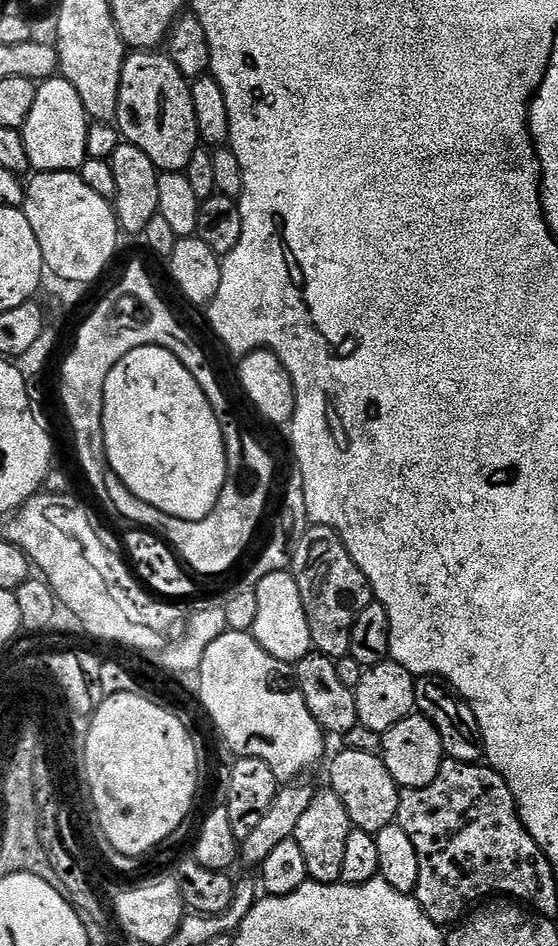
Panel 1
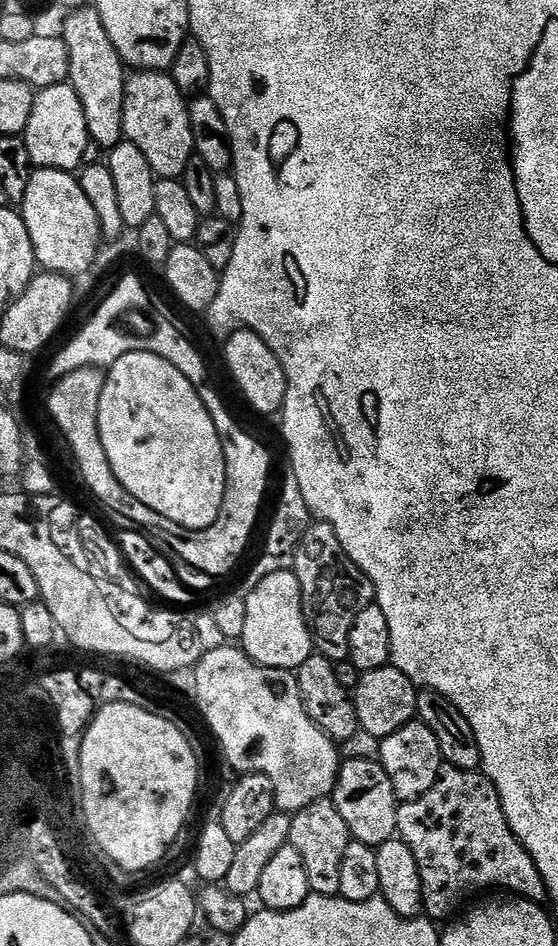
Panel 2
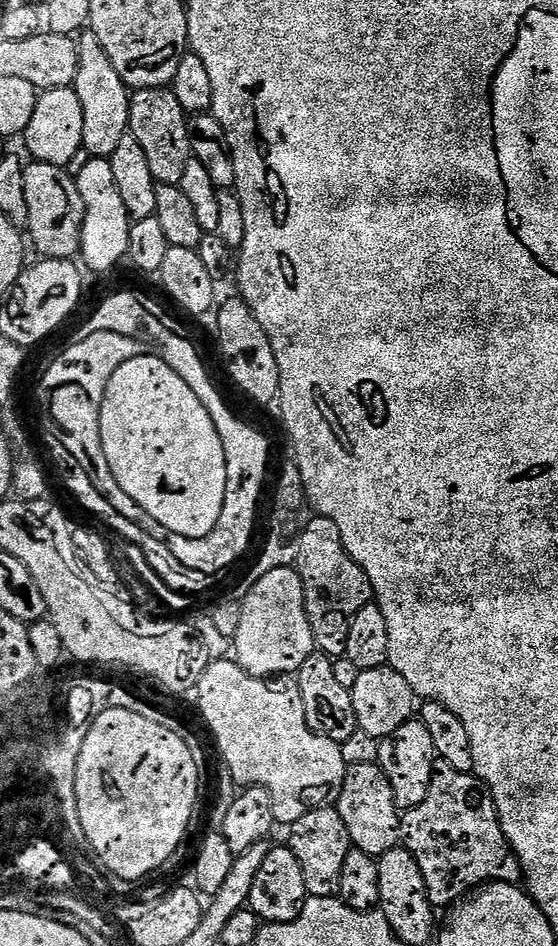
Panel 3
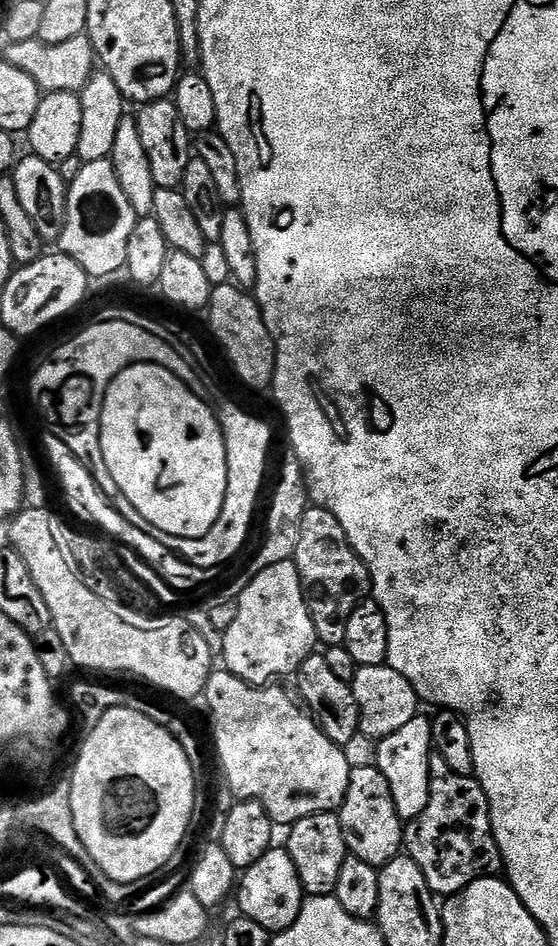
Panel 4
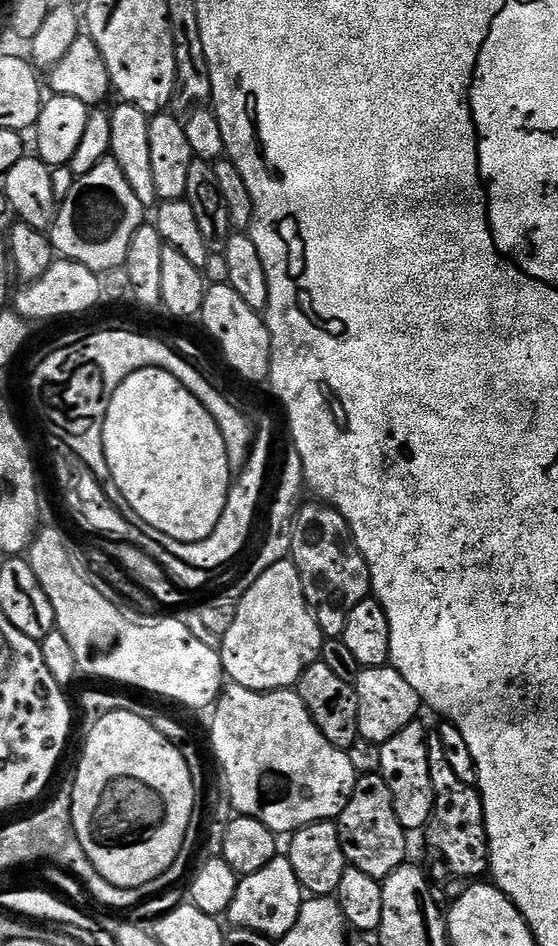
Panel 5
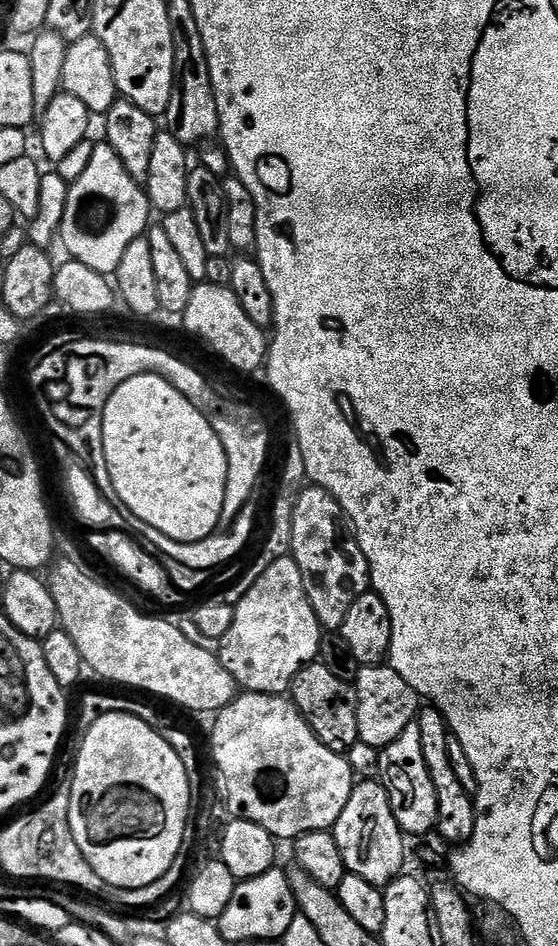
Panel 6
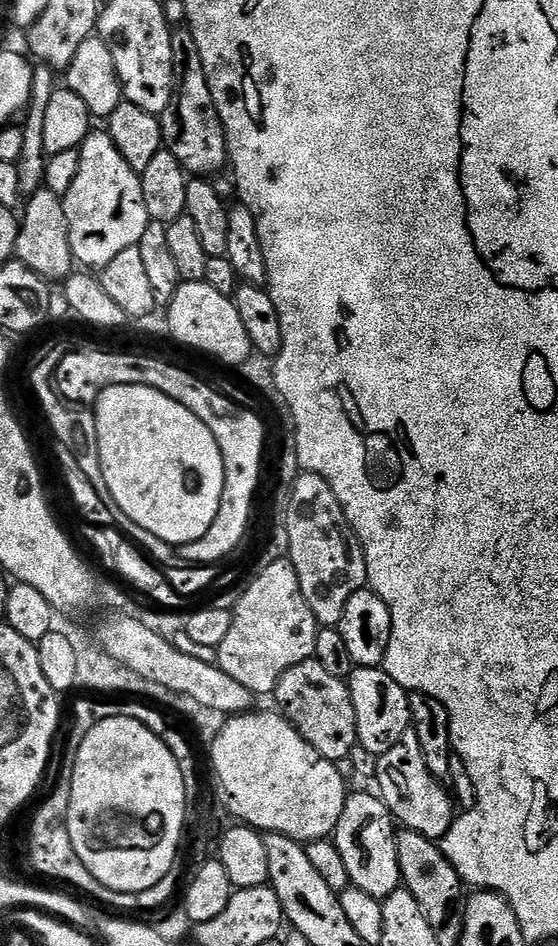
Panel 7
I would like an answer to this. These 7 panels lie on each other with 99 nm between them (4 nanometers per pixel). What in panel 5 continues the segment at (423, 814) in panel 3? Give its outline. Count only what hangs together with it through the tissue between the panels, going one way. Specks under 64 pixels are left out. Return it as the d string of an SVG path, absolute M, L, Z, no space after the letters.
M432 734L428 737L428 761L430 762L430 782L432 783L432 797L434 806L432 807L432 819L426 825L428 832L428 844L444 859L444 864L456 876L472 876L468 878L480 878L488 872L488 835L484 825L484 807L480 797L479 788L462 782L458 774L454 774L454 769L450 767L450 762L446 762L446 754L442 750L442 742L439 735Z

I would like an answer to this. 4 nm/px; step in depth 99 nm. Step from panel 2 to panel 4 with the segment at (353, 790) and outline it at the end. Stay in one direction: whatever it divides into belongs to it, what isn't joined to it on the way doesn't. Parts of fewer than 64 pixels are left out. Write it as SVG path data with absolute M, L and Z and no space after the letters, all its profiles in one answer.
M367 766L352 770L344 805L338 810L338 815L342 830L346 834L349 853L362 858L362 862L370 862L379 870L401 855L404 846L404 824L394 806L390 782L386 782L379 768Z

